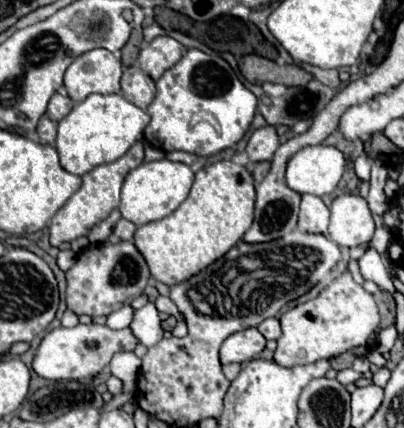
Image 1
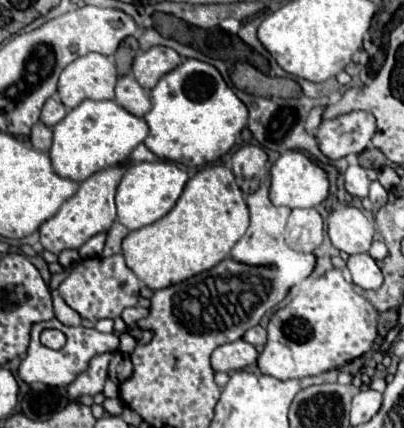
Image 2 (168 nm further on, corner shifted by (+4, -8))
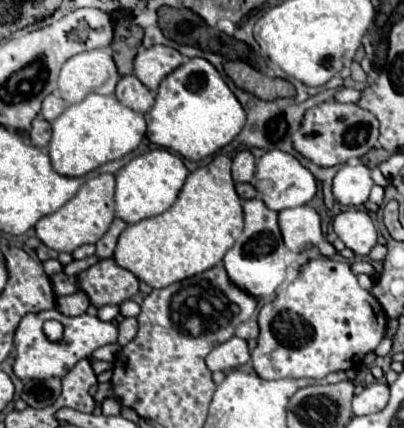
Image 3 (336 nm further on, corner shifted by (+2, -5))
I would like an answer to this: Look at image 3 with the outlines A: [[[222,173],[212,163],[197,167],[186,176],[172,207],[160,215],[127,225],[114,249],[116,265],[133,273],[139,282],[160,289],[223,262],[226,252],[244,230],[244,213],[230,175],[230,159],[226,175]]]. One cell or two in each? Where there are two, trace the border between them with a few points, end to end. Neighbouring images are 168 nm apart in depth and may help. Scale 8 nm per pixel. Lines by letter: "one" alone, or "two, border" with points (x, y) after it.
A: one

